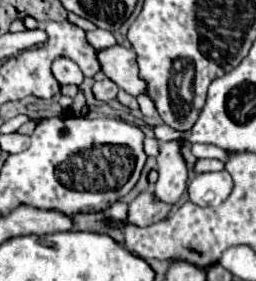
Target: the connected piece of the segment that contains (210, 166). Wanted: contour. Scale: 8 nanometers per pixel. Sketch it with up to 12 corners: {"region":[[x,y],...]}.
{"region":[[198,160],[196,172],[218,172],[220,160]]}

